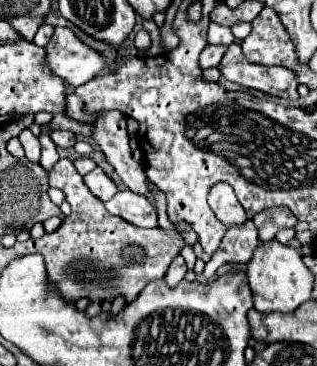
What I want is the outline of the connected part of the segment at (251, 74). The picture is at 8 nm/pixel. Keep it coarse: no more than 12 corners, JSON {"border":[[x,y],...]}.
{"border":[[229,44],[221,74],[247,88],[297,100],[297,76],[289,68],[245,60]]}

